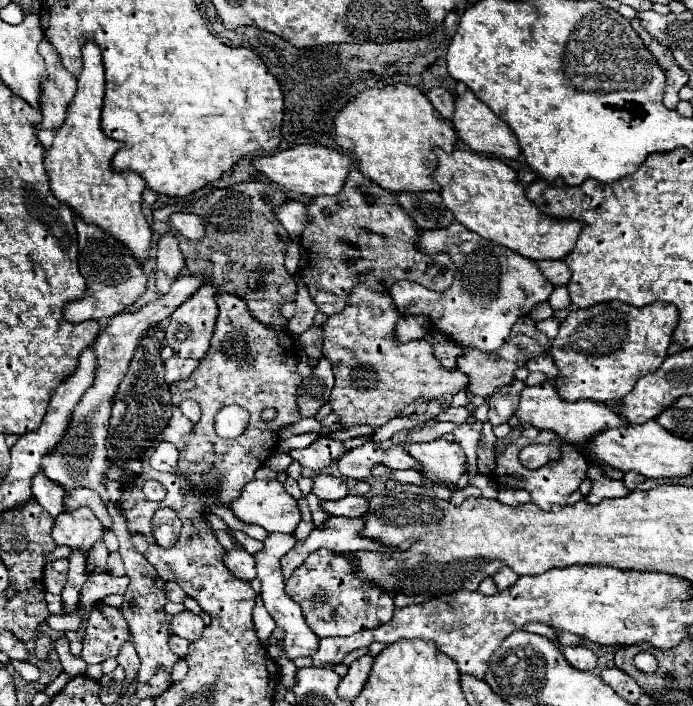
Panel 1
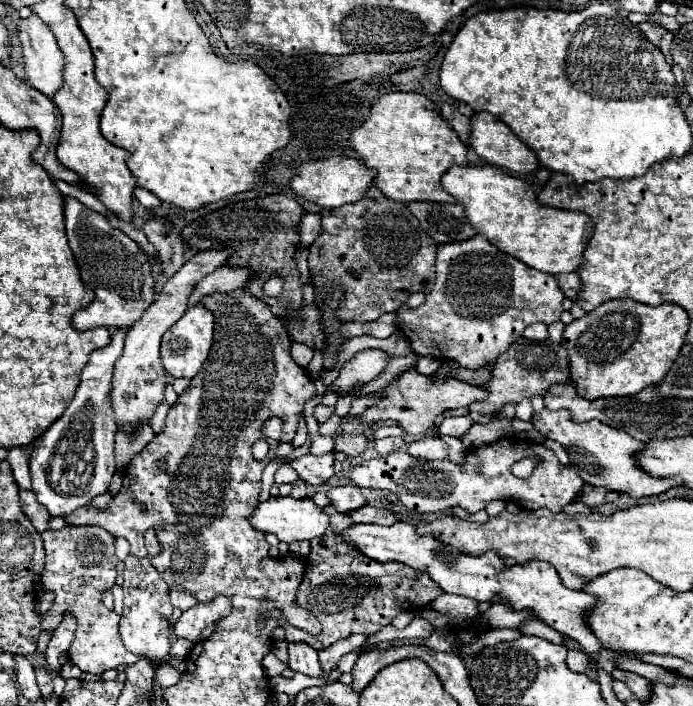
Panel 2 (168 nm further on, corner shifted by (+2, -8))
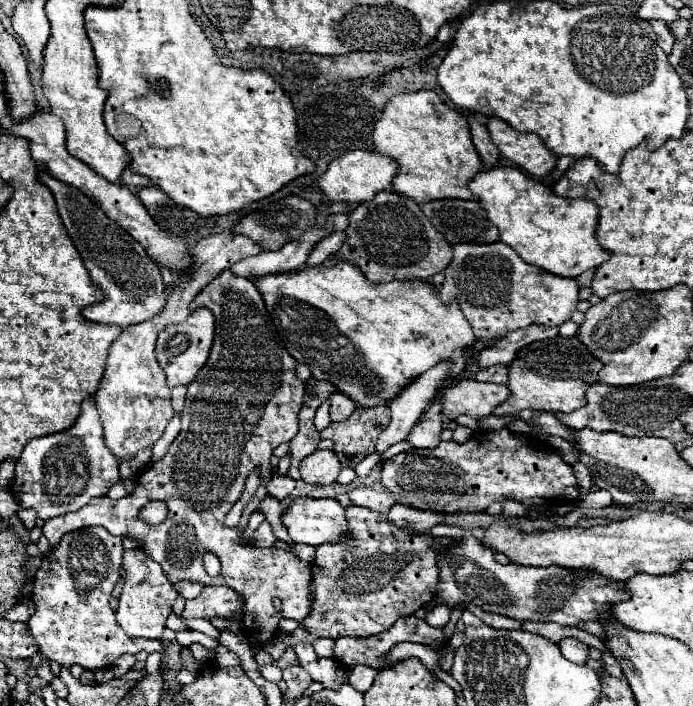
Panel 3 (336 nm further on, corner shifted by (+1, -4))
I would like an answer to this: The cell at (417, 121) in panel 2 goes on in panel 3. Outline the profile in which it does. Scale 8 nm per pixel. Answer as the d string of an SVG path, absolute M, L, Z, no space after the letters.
M420 90L394 96L376 122L372 140L376 152L398 162L398 174L392 184L398 194L404 194L418 204L442 198L474 198L468 182L482 170L482 160L472 144L468 120L454 108L448 108L436 92Z

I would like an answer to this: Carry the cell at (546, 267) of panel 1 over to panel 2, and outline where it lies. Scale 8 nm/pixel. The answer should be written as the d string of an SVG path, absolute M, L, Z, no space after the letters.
M569 272L569 274L559 274L557 276L557 282L559 282L559 288L563 290L563 294L571 300L575 300L577 292L581 290L581 282L579 282L579 276L575 272Z

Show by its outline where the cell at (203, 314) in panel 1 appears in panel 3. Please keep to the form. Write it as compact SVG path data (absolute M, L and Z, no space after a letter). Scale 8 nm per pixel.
M198 308L186 318L184 324L166 326L164 332L158 334L156 360L162 366L162 370L166 372L166 382L170 388L190 384L194 380L194 376L198 374L198 370L206 364L206 360L210 356L212 340L214 340L214 328L216 328L214 314L206 308Z

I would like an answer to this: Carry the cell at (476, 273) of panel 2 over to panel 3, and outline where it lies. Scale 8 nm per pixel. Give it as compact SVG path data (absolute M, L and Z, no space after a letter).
M498 242L498 244L456 244L454 258L450 266L444 270L444 284L438 290L442 302L458 300L462 306L464 316L470 320L470 326L478 340L490 340L494 336L506 336L512 330L526 328L530 324L542 324L542 326L560 326L562 322L570 320L572 312L576 310L576 304L580 300L578 296L578 282L574 278L562 278L554 276L550 272L544 272L528 262L524 262L510 246Z

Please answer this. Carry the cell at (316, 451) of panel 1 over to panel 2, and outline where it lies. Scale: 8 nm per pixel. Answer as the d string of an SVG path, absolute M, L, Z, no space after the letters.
M305 454L293 460L291 468L297 470L303 482L319 486L319 484L325 484L333 476L333 454L323 454L323 456Z

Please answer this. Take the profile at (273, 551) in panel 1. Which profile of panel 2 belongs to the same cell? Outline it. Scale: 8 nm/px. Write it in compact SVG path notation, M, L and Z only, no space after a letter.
M289 642L289 668L309 676L321 674L321 664L317 660L317 650L305 642Z

